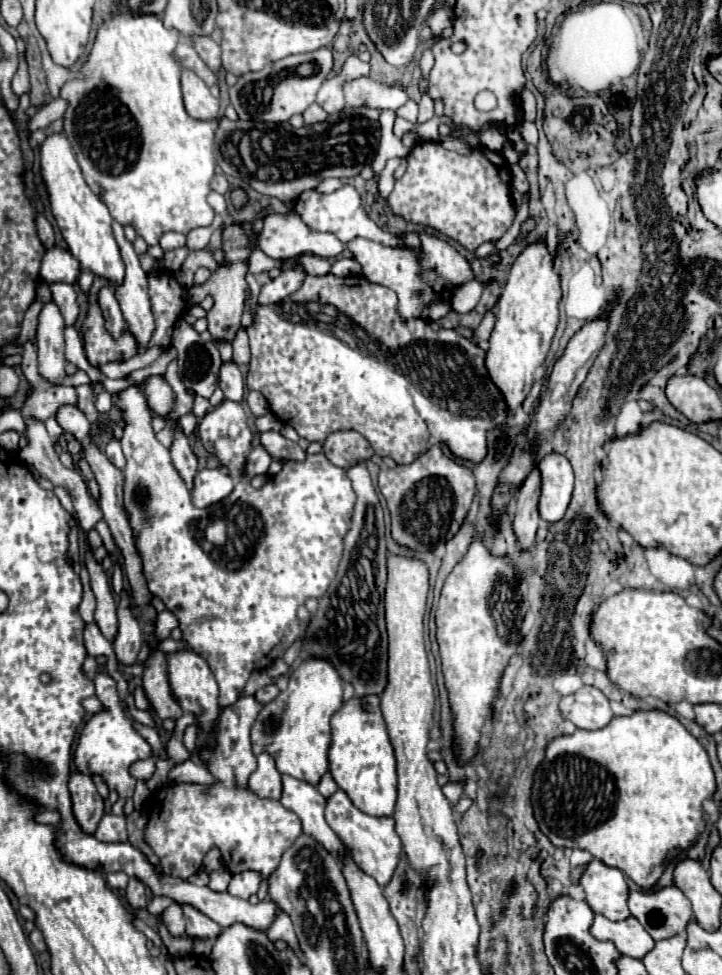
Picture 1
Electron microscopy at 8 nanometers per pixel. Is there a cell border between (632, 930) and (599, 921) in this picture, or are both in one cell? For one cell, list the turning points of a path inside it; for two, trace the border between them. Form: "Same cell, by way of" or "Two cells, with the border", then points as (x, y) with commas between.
Same cell, by way of (616, 929)

